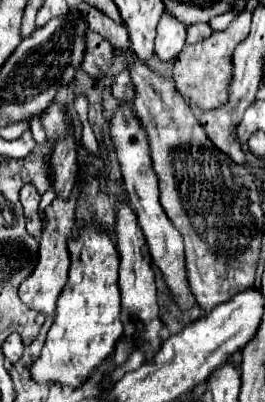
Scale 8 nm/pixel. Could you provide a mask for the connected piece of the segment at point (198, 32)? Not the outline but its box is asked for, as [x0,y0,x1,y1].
[186,24,212,44]

